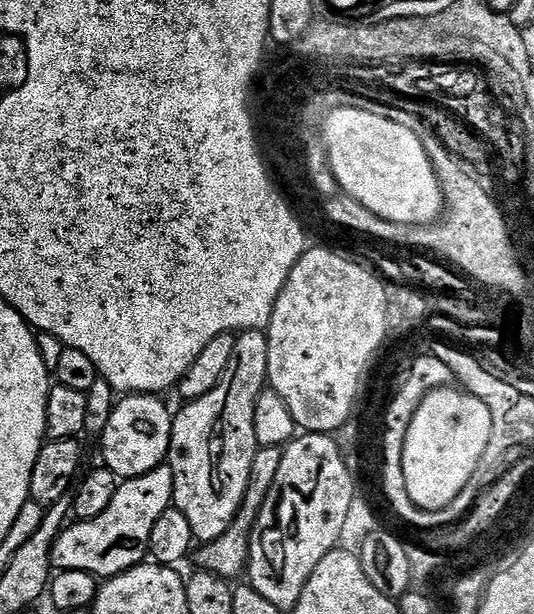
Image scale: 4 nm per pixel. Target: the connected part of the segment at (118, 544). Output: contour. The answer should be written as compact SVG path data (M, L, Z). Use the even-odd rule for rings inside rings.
M161 466L132 480L124 480L114 494L110 506L98 518L69 523L52 547L53 569L86 570L91 576L107 578L135 568L149 555L148 543L154 522L162 518L167 508L173 507L174 478L172 470Z

